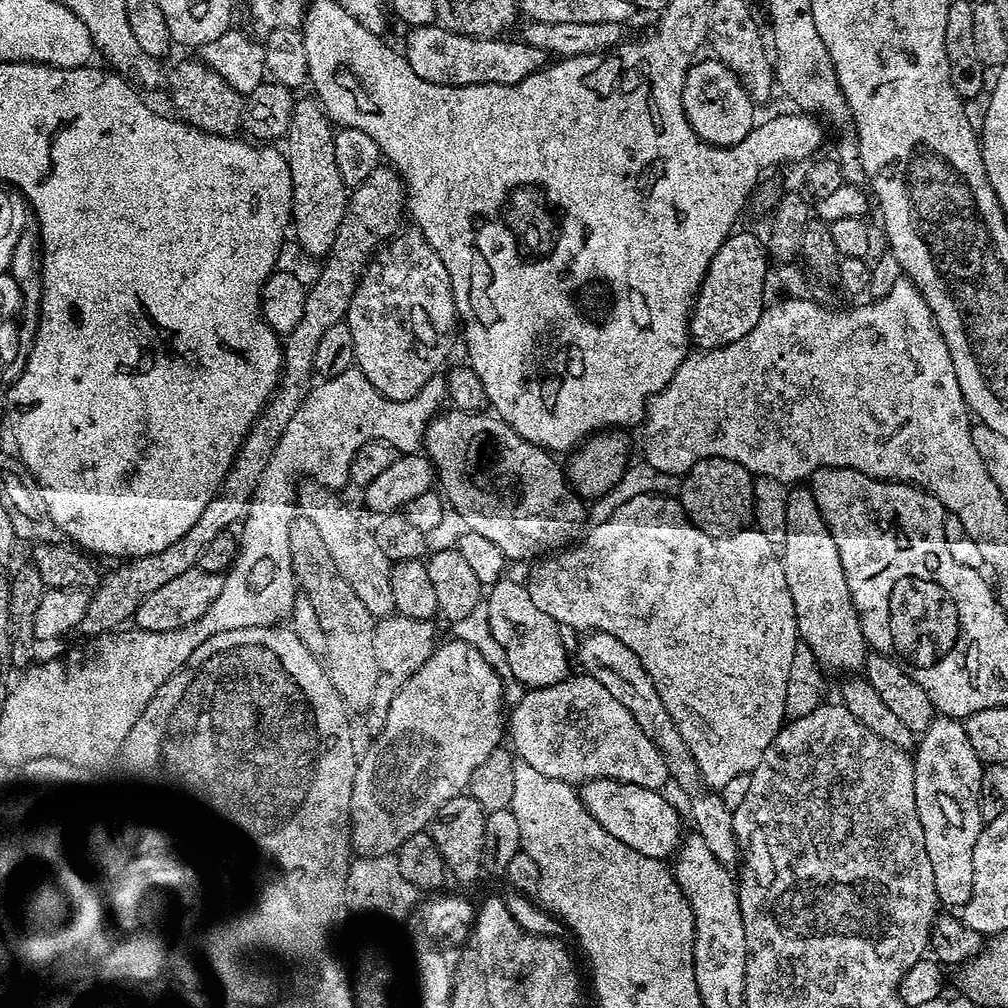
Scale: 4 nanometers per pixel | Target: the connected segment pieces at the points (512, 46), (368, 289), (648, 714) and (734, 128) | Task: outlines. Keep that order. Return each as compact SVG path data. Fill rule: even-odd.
M439 23L413 28L407 34L409 36L404 40L402 55L410 70L414 70L418 78L426 78L426 82L435 84L517 84L539 68L545 67L550 60L547 52L538 50L538 46L524 43L523 39L483 40L452 32Z
M415 226L405 227L403 231L387 241L386 246L381 247L377 251L374 259L364 270L364 277L358 282L358 286L354 290L354 298L350 298L350 306L348 307L348 315L346 322L350 326L350 335L354 337L354 361L355 367L360 369L362 374L366 374L366 378L375 386L379 392L383 392L389 398L398 400L407 400L409 396L416 395L422 386L426 386L426 382L432 379L441 371L440 363L448 356L448 351L452 348L452 339L458 336L458 317L456 314L456 303L454 302L454 294L452 293L452 283L450 282L450 274L446 274L446 266L442 266L442 258L438 258L438 254L430 246L430 242L420 233L420 229Z
M611 630L599 631L588 632L581 638L580 645L574 648L575 659L583 667L594 670L594 674L599 674L625 700L626 706L634 710L638 722L646 726L650 735L663 737L663 732L668 728L668 719L662 710L662 698L658 698L654 682L650 682L650 674L646 674L642 666L642 658L638 658L638 654L634 654L634 650L630 650L630 646L626 646L626 642L618 639Z
M709 58L709 60L702 61L701 64L700 61L693 63L688 70L684 83L684 98L688 109L688 120L691 121L696 132L708 144L717 144L720 148L732 148L753 135L752 123L756 120L757 105L748 95L747 89L741 83L736 72L728 68L721 60Z

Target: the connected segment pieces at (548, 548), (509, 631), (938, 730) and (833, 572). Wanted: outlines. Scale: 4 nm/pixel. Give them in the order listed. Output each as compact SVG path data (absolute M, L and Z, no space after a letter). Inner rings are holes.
M461 408L447 411L433 415L428 421L422 444L451 511L453 508L464 519L465 529L490 538L509 561L559 550L571 545L585 531L585 501L569 483L565 469L553 453L522 438L518 430L491 411L467 412Z
M497 579L496 583L491 585L486 592L486 600L488 596L488 612L486 611L486 619L488 628L492 631L492 636L498 642L498 646L504 652L504 660L510 667L516 671L517 677L522 676L544 676L548 677L552 674L562 674L573 667L574 656L571 651L564 649L564 636L561 625L557 624L554 618L550 618L550 614L546 614L546 610L538 610L534 598L530 598L525 585L519 580Z
M940 714L931 725L923 729L920 751L912 765L914 814L918 822L922 850L926 854L928 887L937 897L953 902L963 901L965 894L970 890L972 835L976 818L982 811L976 801L979 761L980 756L974 750L974 746L970 746L959 719L952 714Z
M811 487L788 488L786 530L778 555L786 574L786 586L790 586L790 598L794 598L796 631L799 639L810 646L816 669L822 674L863 669L870 649L850 598L850 586L846 586L838 546L834 546L834 538L818 510L818 502L814 502Z

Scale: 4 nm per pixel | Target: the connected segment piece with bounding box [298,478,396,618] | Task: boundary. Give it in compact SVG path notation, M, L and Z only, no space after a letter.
M304 478L298 484L298 508L303 517L320 531L324 539L326 550L330 553L330 558L334 558L334 566L346 582L358 594L358 599L366 605L366 610L372 612L373 617L387 615L395 609L394 594L390 590L390 570L393 561L389 560L386 554L382 554L382 549L378 547L378 542L374 538L371 527L367 523L360 521L360 516L339 496L336 492L331 492L324 484L319 484L319 479Z

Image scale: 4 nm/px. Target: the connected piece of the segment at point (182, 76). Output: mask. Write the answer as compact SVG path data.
M199 59L184 60L176 69L169 71L166 84L172 87L172 104L177 108L179 119L192 124L203 132L219 136L235 137L244 123L246 100L238 90L231 88L218 73L210 69Z

